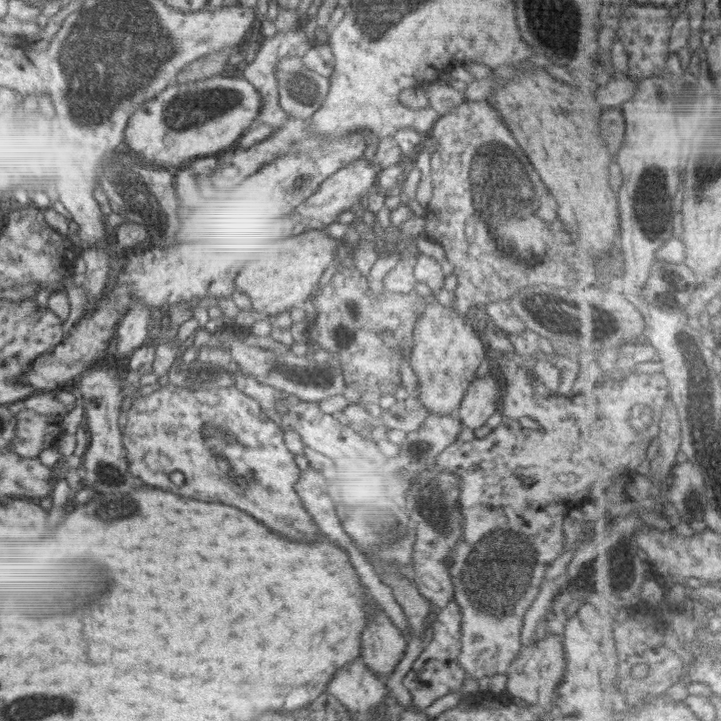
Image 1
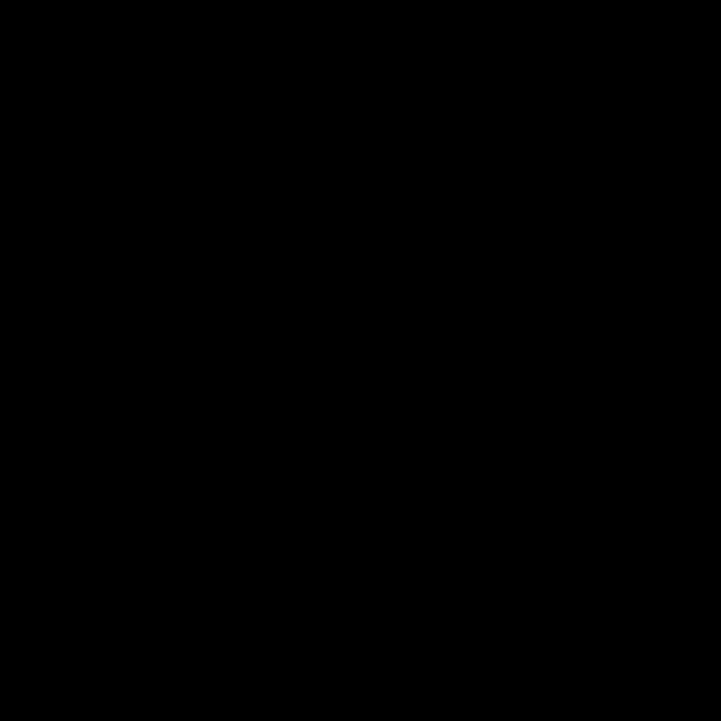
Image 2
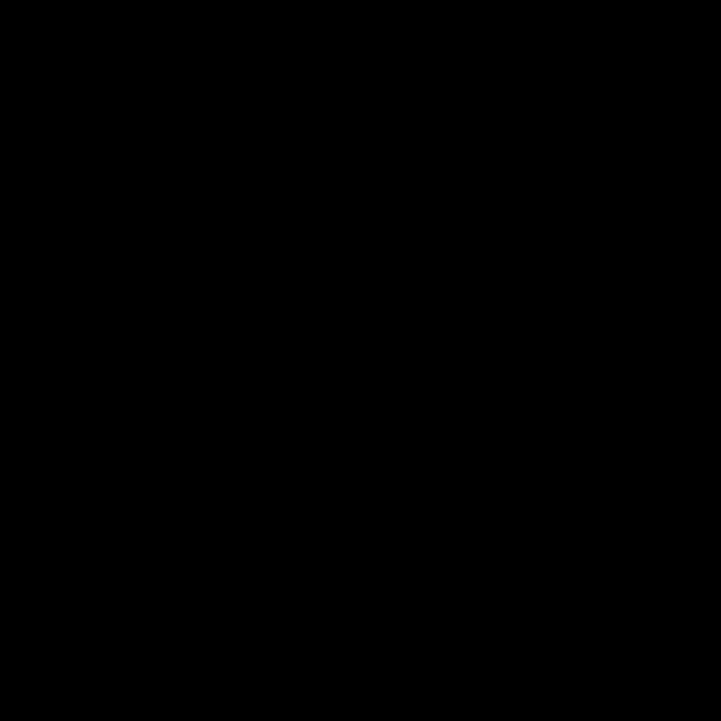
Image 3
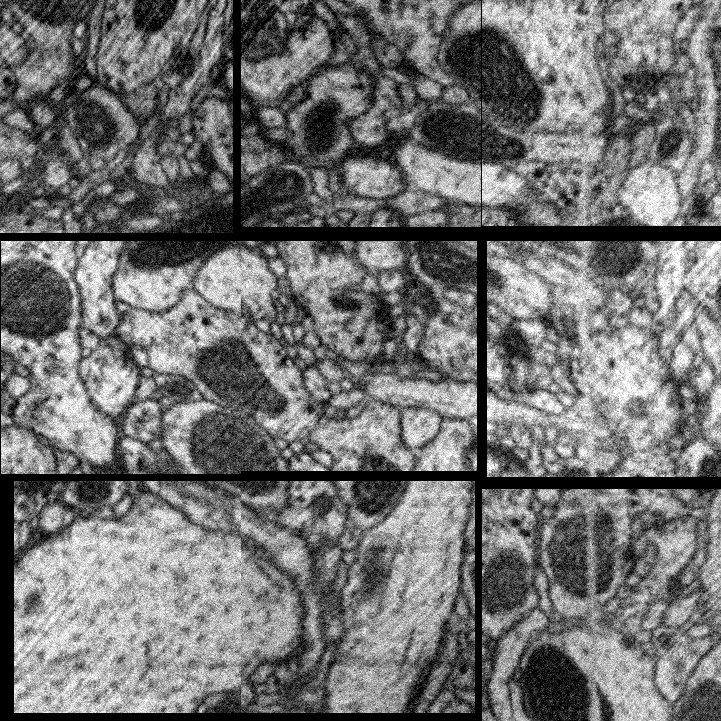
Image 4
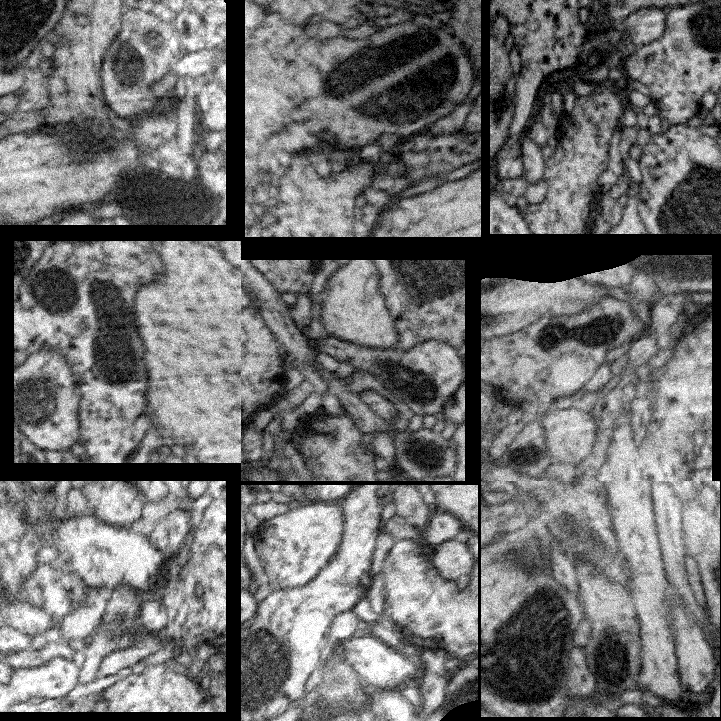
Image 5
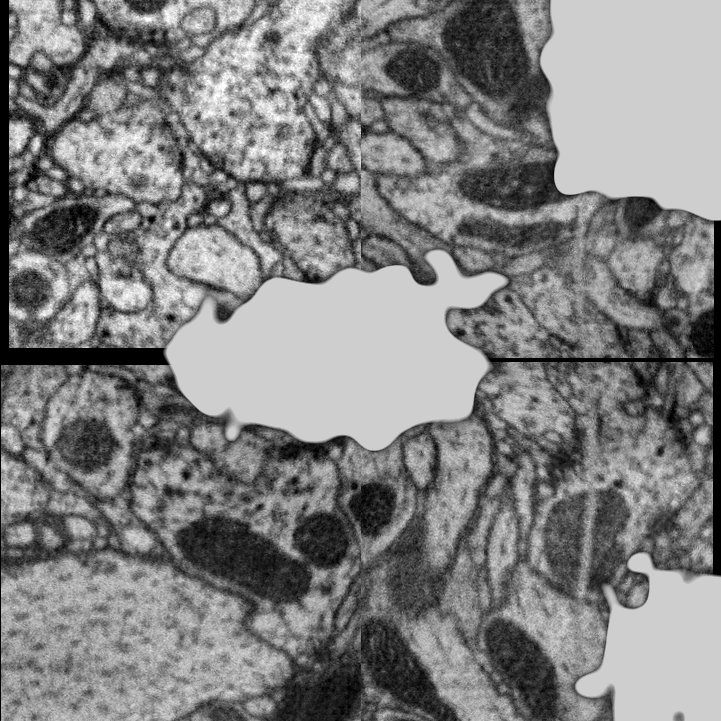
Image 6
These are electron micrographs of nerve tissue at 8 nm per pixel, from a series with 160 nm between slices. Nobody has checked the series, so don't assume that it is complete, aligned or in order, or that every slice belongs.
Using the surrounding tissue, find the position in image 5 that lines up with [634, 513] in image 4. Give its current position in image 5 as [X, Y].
[321, 58]

